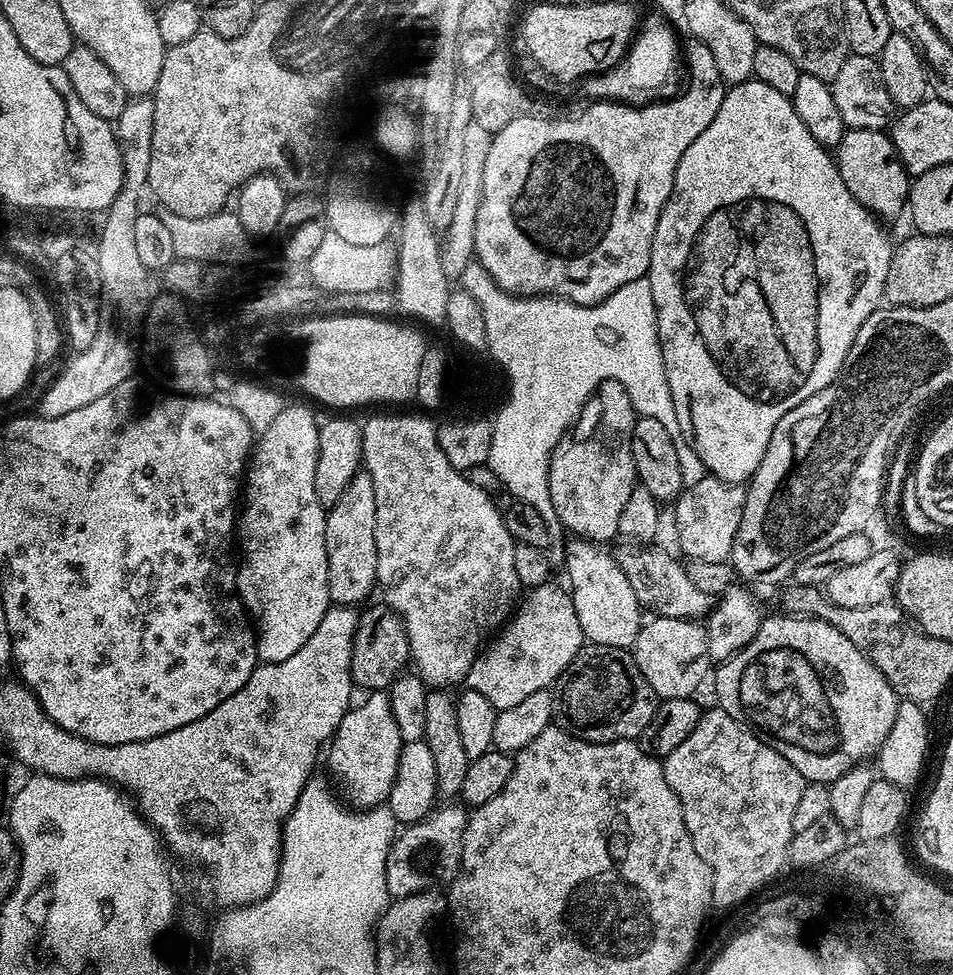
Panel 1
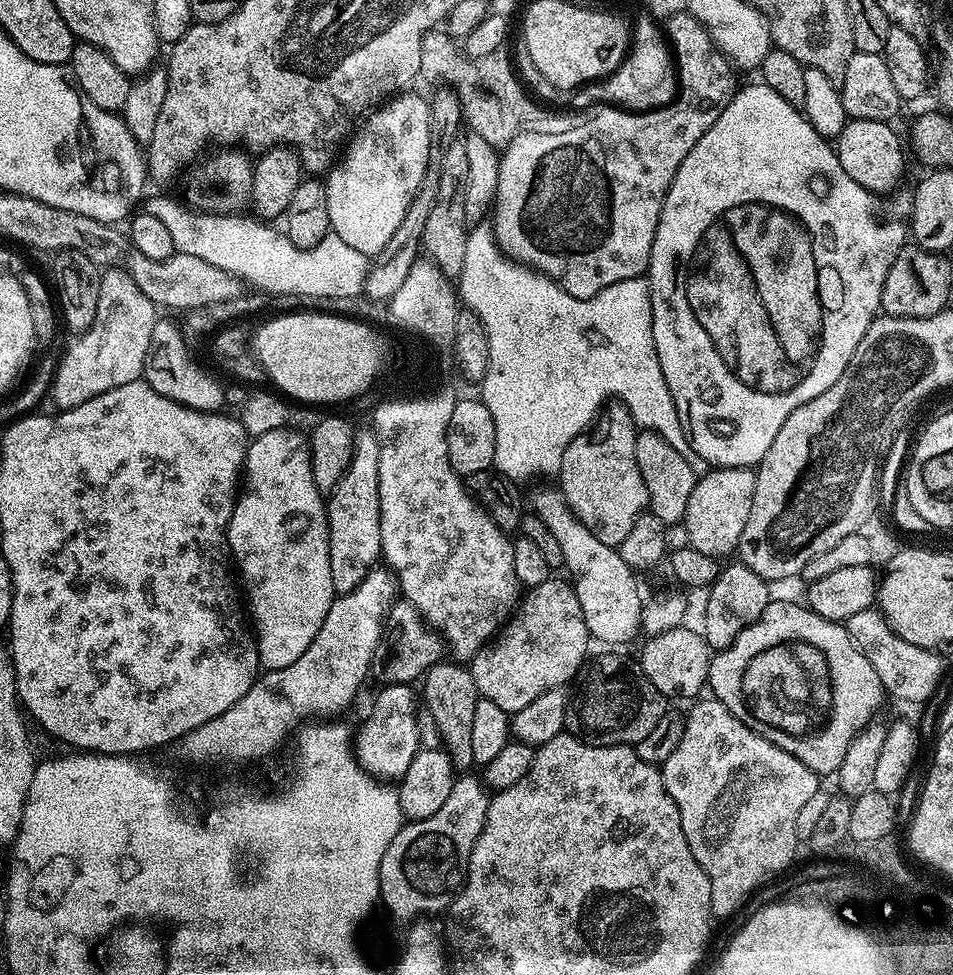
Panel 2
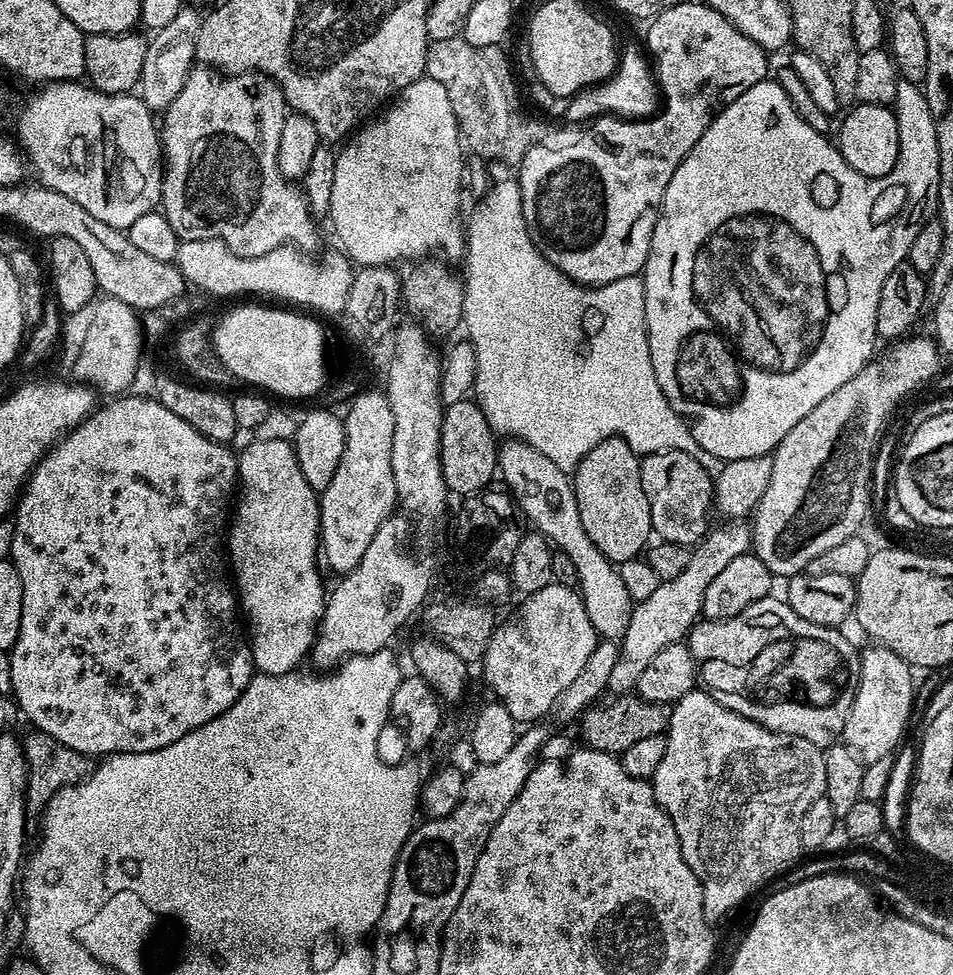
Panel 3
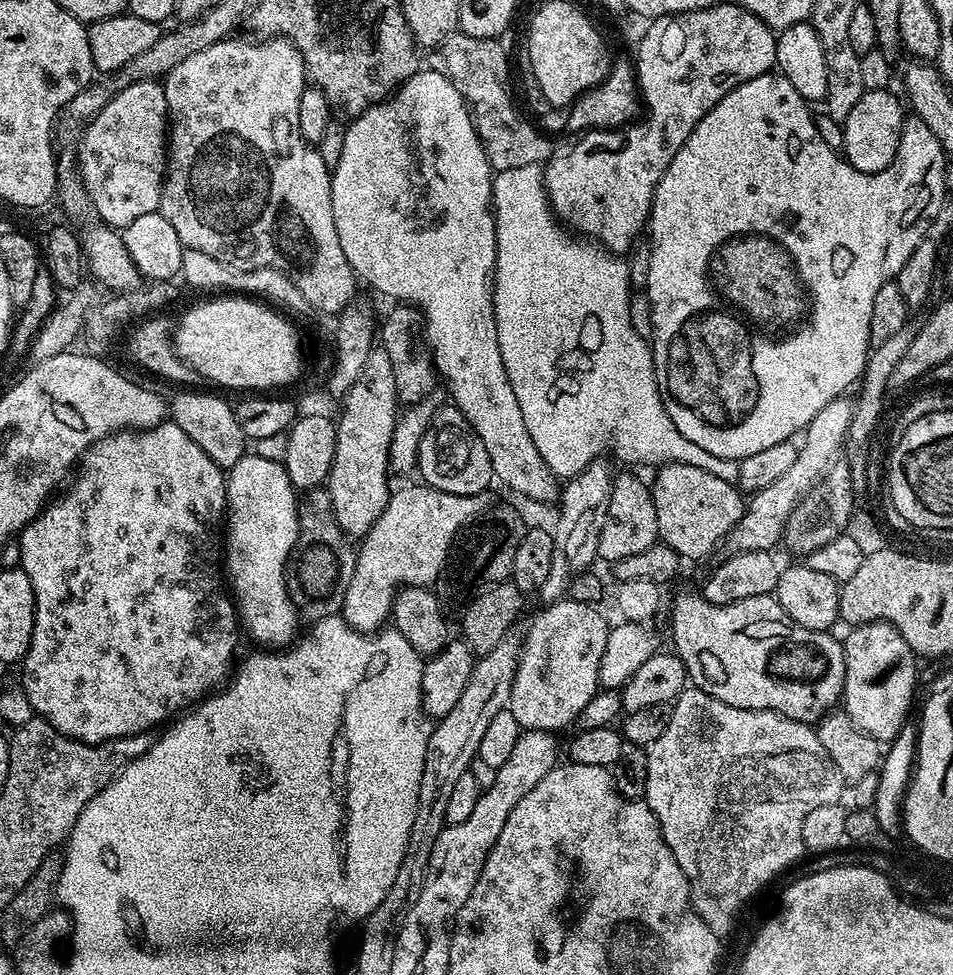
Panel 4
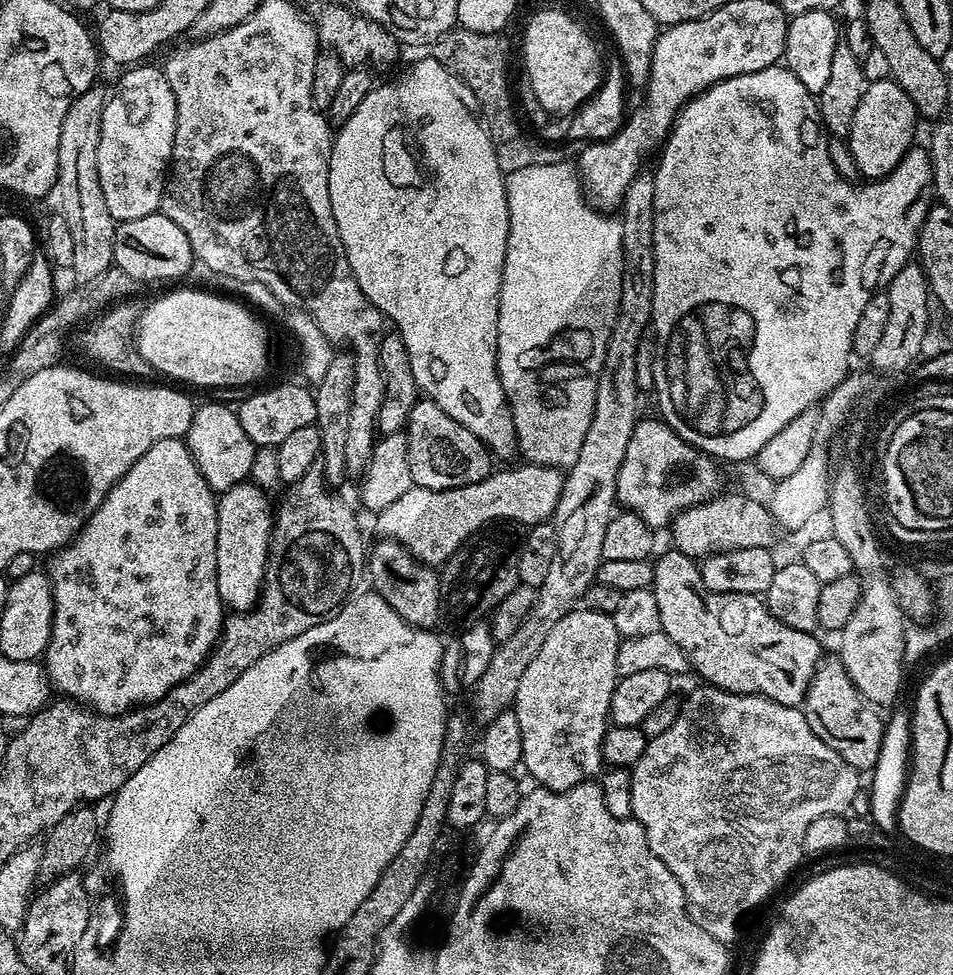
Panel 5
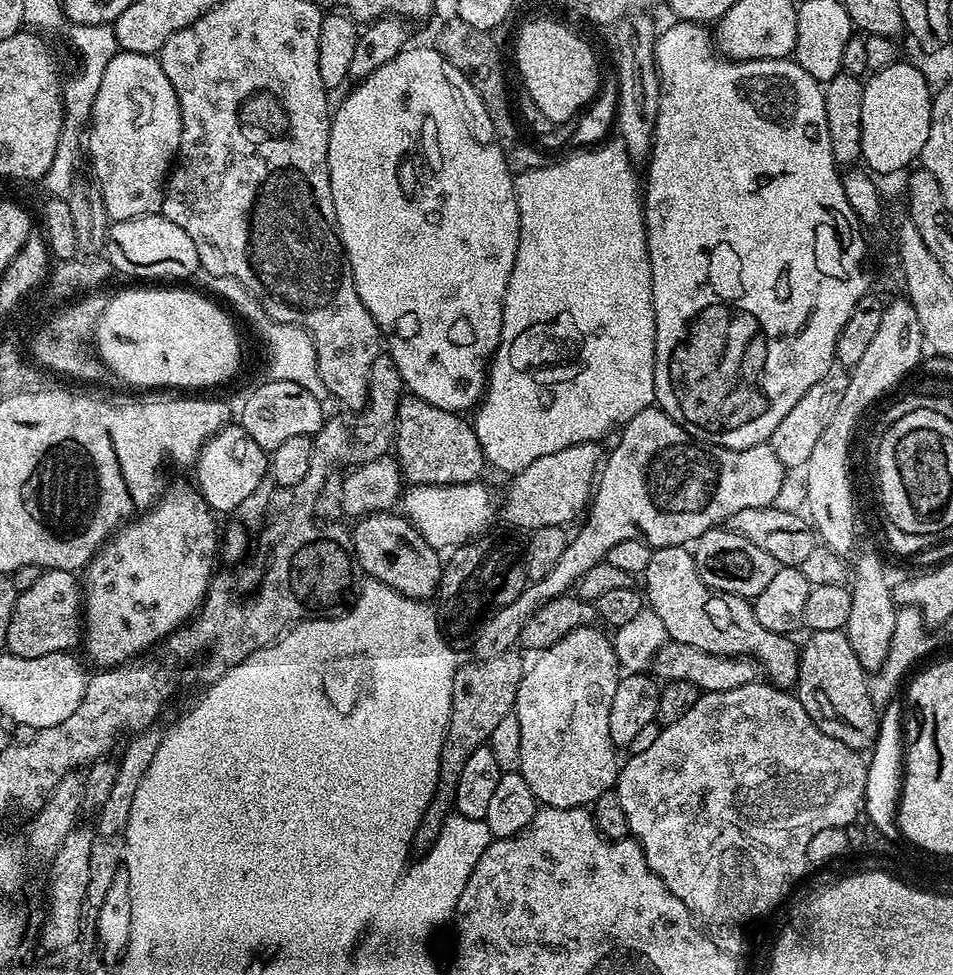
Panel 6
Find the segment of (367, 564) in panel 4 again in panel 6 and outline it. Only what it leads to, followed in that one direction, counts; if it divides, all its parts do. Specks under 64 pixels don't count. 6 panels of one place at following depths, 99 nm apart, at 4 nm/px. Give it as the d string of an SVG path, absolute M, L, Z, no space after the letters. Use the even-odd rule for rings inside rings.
M599 443L571 444L558 454L546 454L538 462L530 462L526 470L511 477L508 501L502 504L502 516L516 528L535 530L546 526L564 526L567 520L583 513L589 507L594 492L594 481L598 476L598 465L602 460Z

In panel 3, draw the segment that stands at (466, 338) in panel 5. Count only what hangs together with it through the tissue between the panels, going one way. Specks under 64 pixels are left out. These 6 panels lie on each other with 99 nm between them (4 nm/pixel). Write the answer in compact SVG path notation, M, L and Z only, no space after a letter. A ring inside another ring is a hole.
M427 78L415 80L401 90L379 115L368 122L373 124L365 123L343 145L345 148L339 149L336 157L330 221L340 239L339 247L350 261L360 266L387 265L399 256L420 258L425 255L423 252L432 252L435 248L440 252L463 253L466 224L462 212L460 216L460 187L463 189L466 184L466 152L462 147L460 128L456 125L456 115L442 82ZM515 438L499 445L498 472L501 477L504 475L507 491L514 497L515 507L522 513L523 519L527 523L529 520L535 531L570 558L576 571L580 597L597 637L620 642L630 623L634 602L626 590L626 582L622 582L619 567L607 560L594 542L590 542L590 534L586 534L586 526L582 526L582 518L578 514L578 502L569 473L554 466L550 458L538 454L529 444Z

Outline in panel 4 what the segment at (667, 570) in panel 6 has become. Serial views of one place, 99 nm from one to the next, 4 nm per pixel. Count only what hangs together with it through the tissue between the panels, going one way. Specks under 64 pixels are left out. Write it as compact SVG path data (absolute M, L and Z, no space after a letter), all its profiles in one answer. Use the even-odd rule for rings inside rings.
M699 591L680 592L672 600L672 644L675 655L679 656L684 668L688 671L688 680L697 688L701 688L706 694L726 702L730 706L738 706L746 710L767 710L777 712L791 720L797 720L809 726L819 725L820 721L833 711L841 703L844 695L844 683L846 682L846 658L844 646L836 640L831 631L815 632L798 626L794 621L787 619L782 606L776 600L775 595L755 596L754 598L742 598L742 602L733 604L711 604Z

